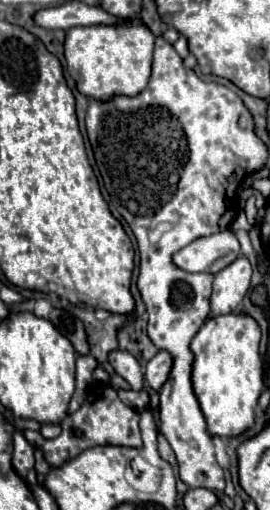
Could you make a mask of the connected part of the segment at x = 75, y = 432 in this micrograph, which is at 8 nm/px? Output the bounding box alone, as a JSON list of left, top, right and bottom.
[25,385,141,469]

